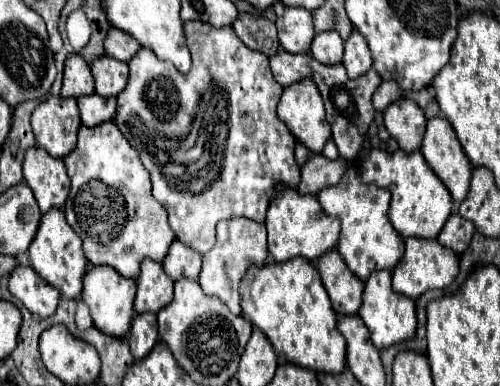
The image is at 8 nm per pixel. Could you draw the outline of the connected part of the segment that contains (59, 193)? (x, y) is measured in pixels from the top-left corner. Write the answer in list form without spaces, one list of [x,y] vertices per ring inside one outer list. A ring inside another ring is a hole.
[[[28,149],[24,157],[24,183],[30,185],[42,213],[62,209],[68,197],[70,179],[64,161],[48,155],[44,149]]]

